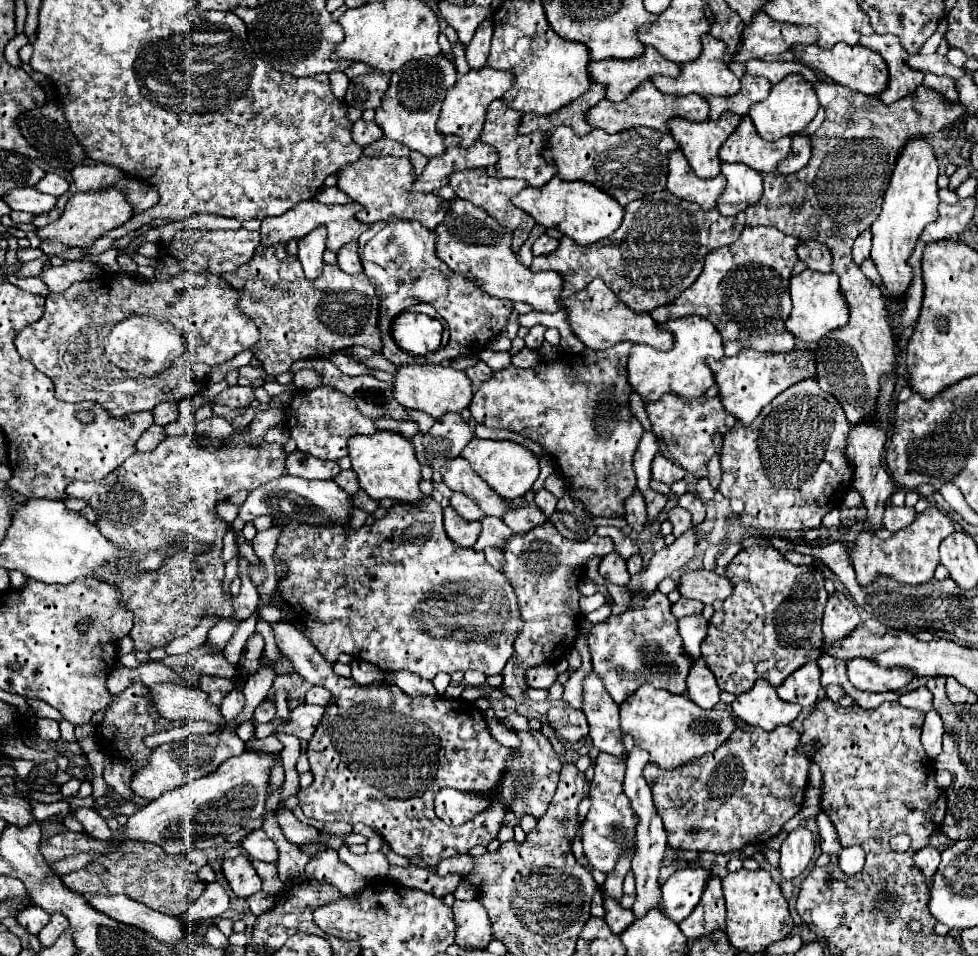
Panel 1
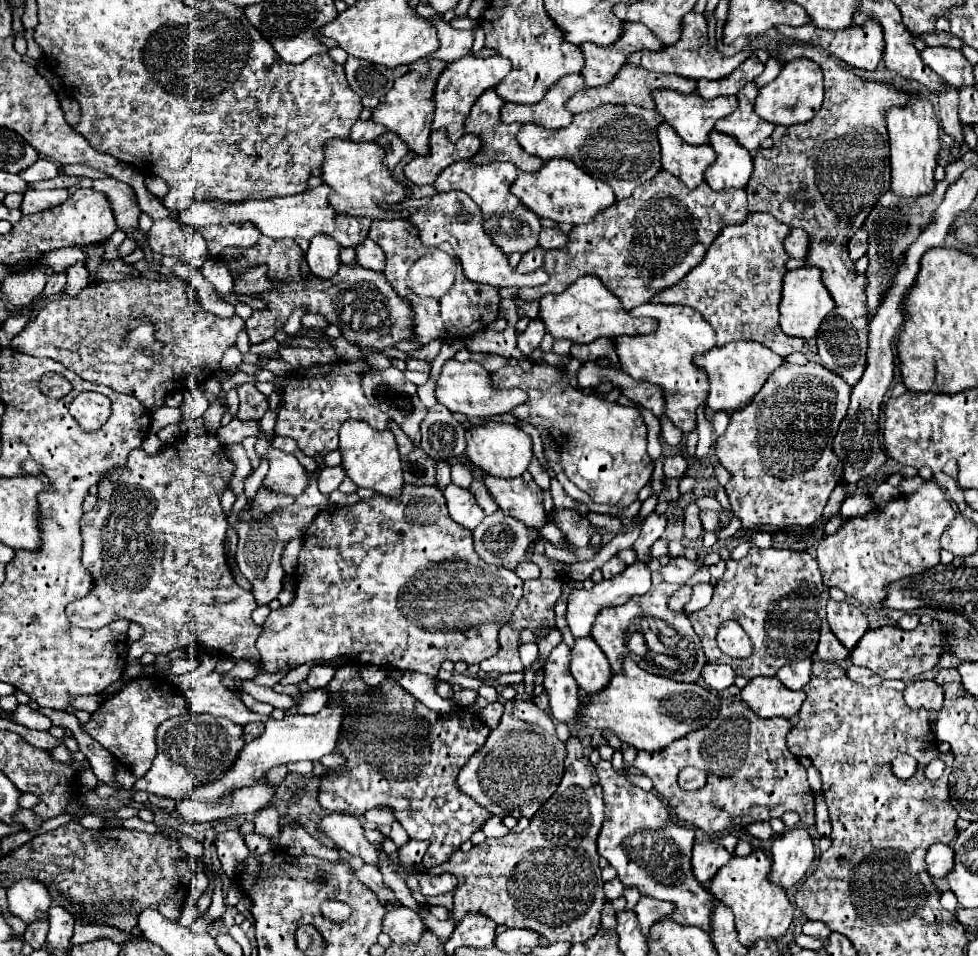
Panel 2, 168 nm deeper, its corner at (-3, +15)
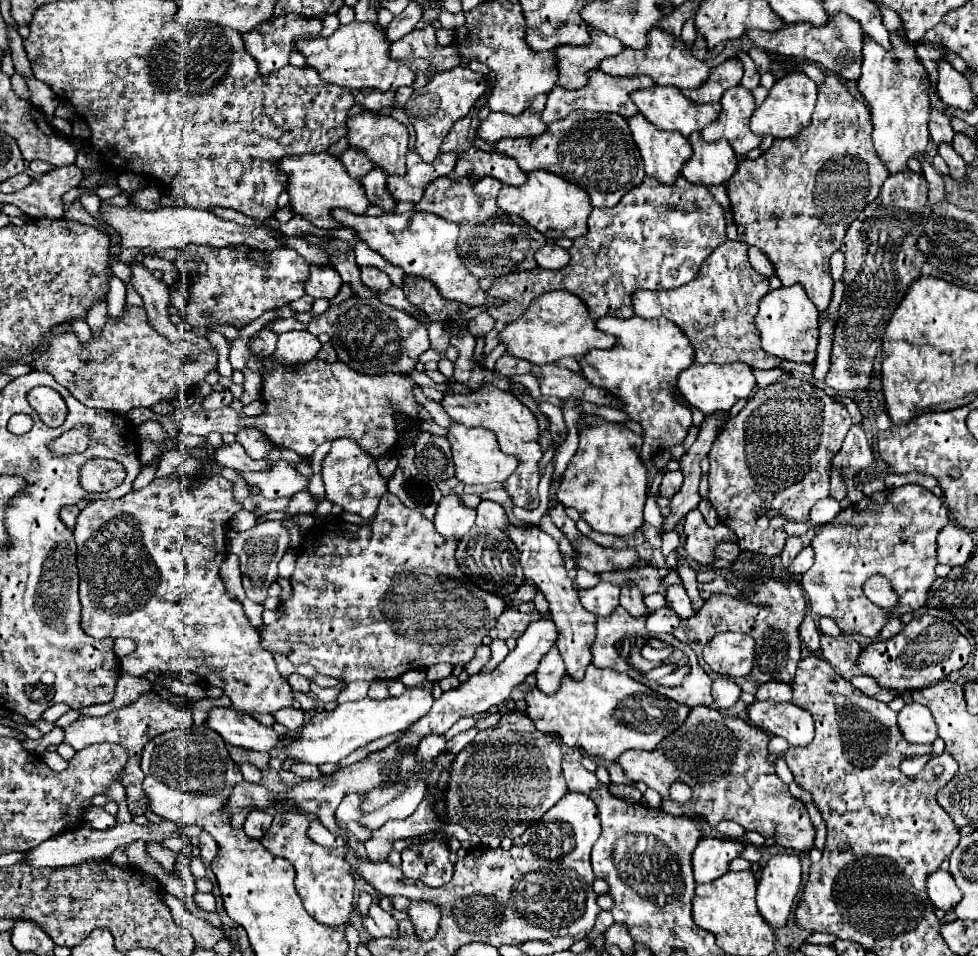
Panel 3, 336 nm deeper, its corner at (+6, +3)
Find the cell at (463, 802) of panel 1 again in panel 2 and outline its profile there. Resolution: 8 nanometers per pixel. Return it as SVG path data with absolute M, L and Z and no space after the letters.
M515 699L515 701L505 703L505 711L499 725L489 733L485 745L477 751L477 755L469 757L469 761L465 763L465 769L461 769L457 777L457 785L477 805L481 805L483 809L489 809L489 813L497 817L511 815L517 819L521 817L531 819L561 783L561 777L565 773L563 761L565 761L565 743L557 739L555 723L549 717L549 713L539 709L533 701Z

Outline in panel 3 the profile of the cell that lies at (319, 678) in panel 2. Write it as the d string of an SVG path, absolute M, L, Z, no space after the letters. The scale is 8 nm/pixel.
M292 673L292 675L290 675L290 679L288 679L288 683L290 683L290 687L292 687L294 691L310 693L310 681L308 681L306 677L300 677L298 673Z

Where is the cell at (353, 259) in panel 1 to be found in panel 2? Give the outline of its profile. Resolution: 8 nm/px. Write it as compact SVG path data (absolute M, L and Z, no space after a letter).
M369 237L357 247L357 261L359 261L361 267L373 269L373 271L377 271L377 273L383 273L383 269L385 269L385 253L383 253L383 249L381 249L375 241L371 241Z

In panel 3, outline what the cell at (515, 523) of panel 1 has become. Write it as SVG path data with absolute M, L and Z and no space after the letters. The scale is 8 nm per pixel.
M588 537L570 541L576 555L578 555L578 567L602 573L602 571L614 571L614 569L628 569L638 561L638 553L634 549L606 549L594 543Z

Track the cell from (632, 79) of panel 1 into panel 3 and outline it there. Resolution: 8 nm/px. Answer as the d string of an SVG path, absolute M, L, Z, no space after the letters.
M590 29L592 33L592 45L588 47L570 47L562 45L554 51L558 57L558 85L562 85L568 91L578 91L588 85L590 71L596 71L600 61L606 57L614 57L622 53L626 47L620 39L606 35L604 31Z

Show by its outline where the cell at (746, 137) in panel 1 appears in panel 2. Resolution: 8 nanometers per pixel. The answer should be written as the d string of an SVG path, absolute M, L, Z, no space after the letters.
M753 83L745 85L741 89L741 93L737 93L739 107L729 117L723 117L715 125L715 129L719 133L735 137L747 151L757 151L761 141L767 139L775 129L775 125L757 117L755 109L753 109L757 93L759 93L757 85L753 85Z

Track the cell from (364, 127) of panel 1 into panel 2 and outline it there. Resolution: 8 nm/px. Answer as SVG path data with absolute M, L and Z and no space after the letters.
M371 119L369 121L357 121L351 129L349 139L353 139L353 141L375 141L383 131L385 131L383 125L377 125Z

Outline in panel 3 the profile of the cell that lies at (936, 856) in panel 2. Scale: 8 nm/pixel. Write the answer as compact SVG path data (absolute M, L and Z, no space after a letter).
M942 869L934 871L926 879L926 889L928 889L930 901L938 909L944 909L944 911L952 909L952 905L960 901L960 889L956 889L956 883L948 871L942 871Z

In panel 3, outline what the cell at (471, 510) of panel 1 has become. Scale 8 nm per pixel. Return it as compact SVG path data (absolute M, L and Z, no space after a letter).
M480 501L480 505L476 507L478 517L476 517L476 525L478 527L504 527L504 521L508 519L502 505L494 503L494 501Z

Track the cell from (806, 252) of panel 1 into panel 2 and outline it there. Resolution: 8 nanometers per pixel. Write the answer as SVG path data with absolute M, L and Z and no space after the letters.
M791 229L789 237L785 237L783 245L785 245L785 253L789 253L791 259L805 259L807 249L809 249L809 237L803 229Z

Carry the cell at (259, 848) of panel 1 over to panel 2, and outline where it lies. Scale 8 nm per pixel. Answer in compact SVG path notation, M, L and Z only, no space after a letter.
M265 807L261 809L261 813L255 815L255 833L259 835L267 835L273 841L277 841L279 837L279 813L273 807Z

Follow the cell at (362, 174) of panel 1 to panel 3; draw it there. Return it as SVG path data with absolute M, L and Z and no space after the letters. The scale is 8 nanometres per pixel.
M324 151L324 153L308 153L308 155L292 155L292 157L284 157L282 161L282 169L290 175L288 181L288 193L290 193L290 205L294 209L294 213L300 213L302 217L306 217L312 225L320 227L320 229L340 229L342 225L336 223L336 219L330 215L332 209L348 209L352 213L364 215L366 209L370 207L370 201L366 197L364 185L358 179L352 179L346 171L346 167L342 165L342 161L338 157L334 157L332 153Z

